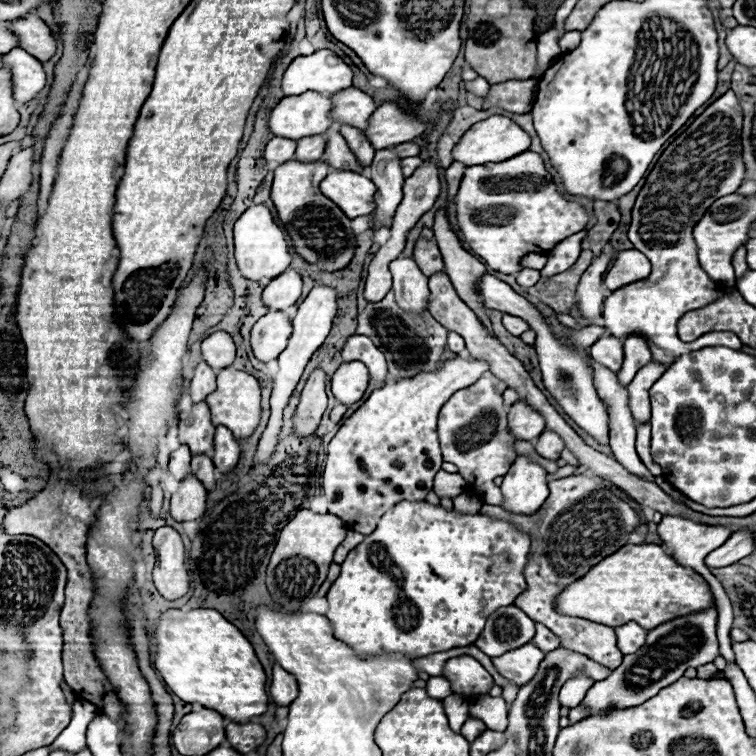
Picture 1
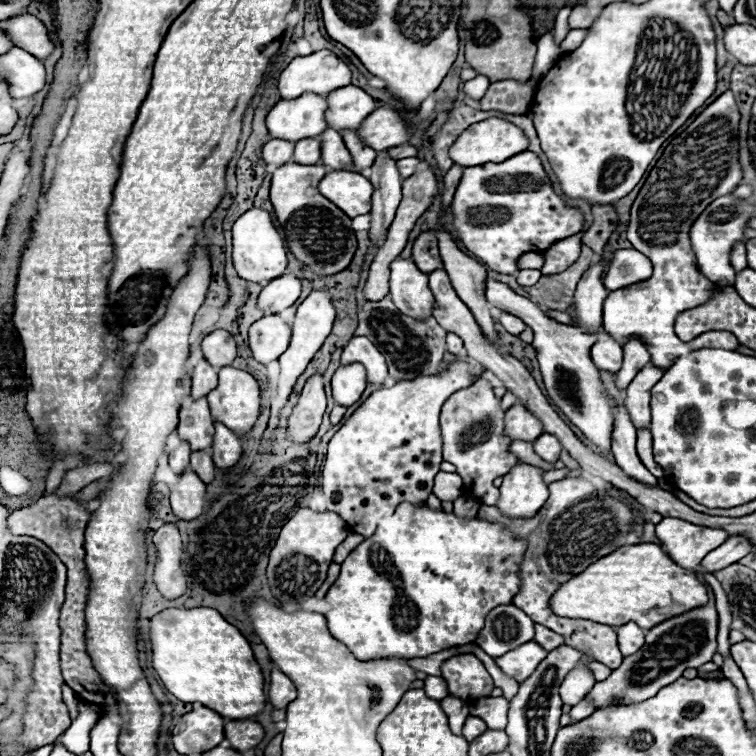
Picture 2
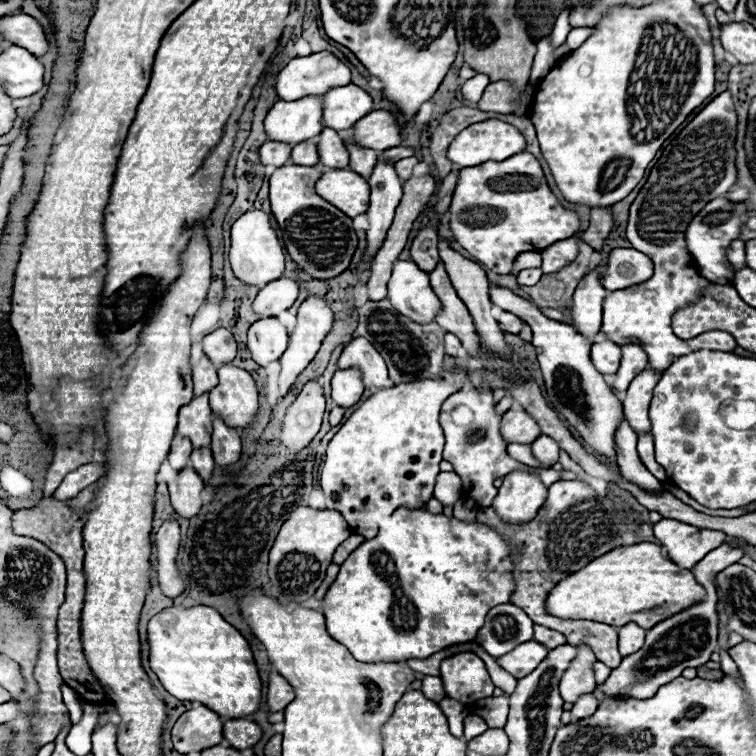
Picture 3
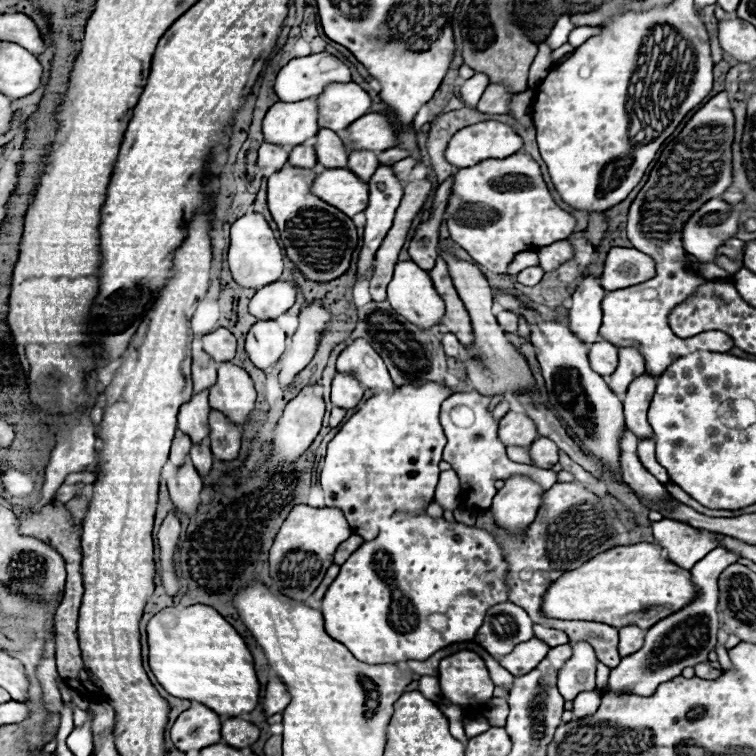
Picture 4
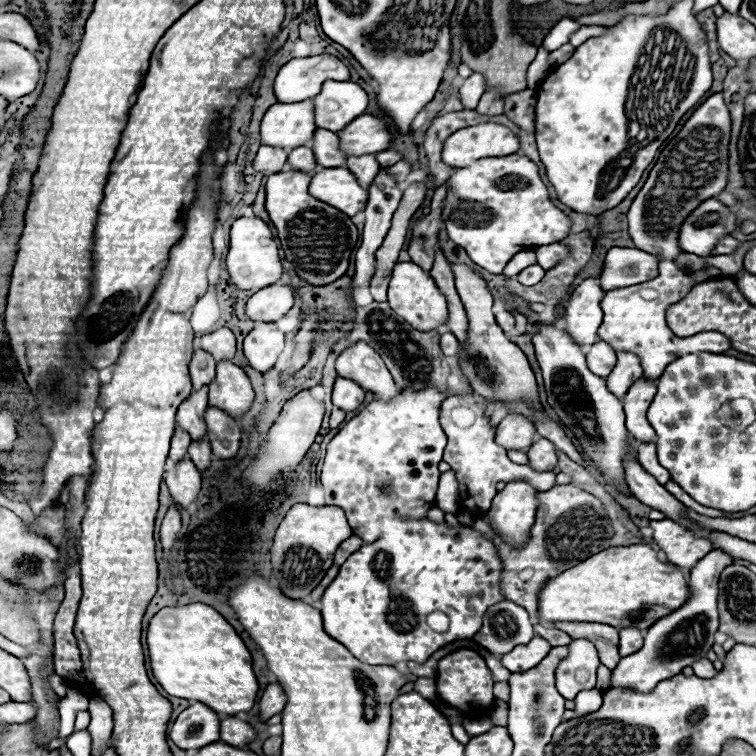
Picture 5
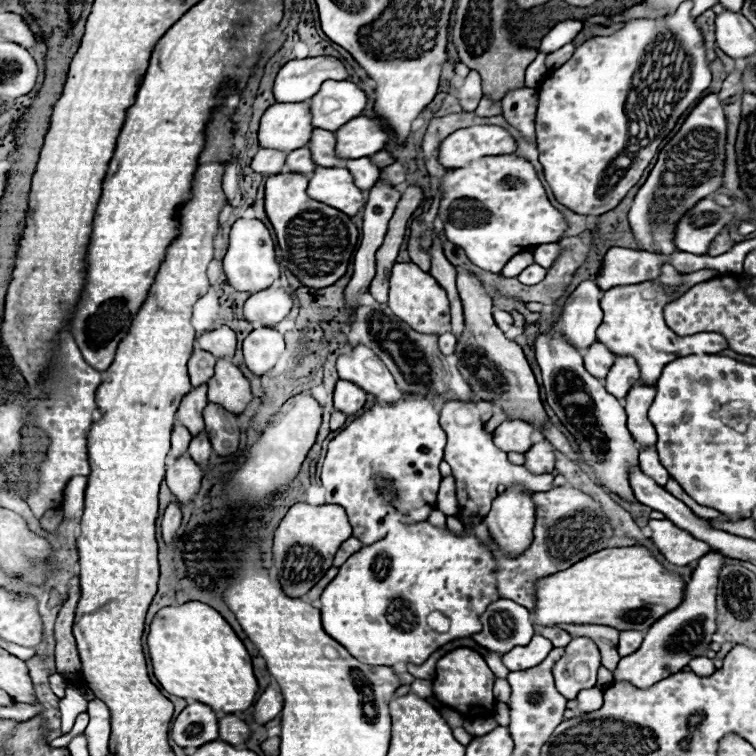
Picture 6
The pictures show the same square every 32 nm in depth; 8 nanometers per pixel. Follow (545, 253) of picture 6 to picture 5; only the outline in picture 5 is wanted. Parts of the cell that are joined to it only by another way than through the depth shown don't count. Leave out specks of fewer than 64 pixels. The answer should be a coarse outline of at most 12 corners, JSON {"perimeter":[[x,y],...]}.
{"perimeter":[[562,242],[536,248],[538,264],[544,270],[554,268],[568,256]]}

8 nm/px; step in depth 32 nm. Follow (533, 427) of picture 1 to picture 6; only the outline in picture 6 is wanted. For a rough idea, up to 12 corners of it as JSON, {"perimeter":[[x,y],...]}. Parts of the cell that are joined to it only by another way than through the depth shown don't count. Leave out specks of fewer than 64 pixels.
{"perimeter":[[504,420],[494,430],[494,442],[504,452],[528,452],[532,424]]}

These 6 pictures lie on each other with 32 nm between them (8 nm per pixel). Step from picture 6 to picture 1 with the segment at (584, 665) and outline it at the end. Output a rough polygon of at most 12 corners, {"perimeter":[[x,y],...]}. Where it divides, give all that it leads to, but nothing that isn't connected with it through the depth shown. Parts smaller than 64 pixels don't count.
{"perimeter":[[576,676],[560,690],[560,706],[576,708],[592,678]]}

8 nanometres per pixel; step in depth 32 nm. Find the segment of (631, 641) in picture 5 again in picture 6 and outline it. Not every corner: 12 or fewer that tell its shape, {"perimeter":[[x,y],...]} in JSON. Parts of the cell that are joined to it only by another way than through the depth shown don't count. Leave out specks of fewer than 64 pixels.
{"perimeter":[[622,630],[618,652],[630,656],[640,648],[644,634],[640,630]]}

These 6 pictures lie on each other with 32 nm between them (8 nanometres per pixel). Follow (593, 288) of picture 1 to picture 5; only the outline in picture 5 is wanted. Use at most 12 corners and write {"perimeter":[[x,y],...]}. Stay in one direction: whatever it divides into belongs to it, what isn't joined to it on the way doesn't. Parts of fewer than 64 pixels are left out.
{"perimeter":[[586,278],[570,296],[566,330],[578,344],[598,340],[604,290]]}

